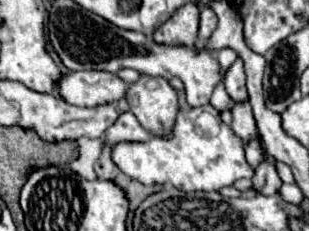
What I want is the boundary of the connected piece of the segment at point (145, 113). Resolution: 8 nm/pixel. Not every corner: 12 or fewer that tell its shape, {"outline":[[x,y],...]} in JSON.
{"outline":[[140,76],[126,100],[144,130],[172,136],[178,96],[168,80]]}

